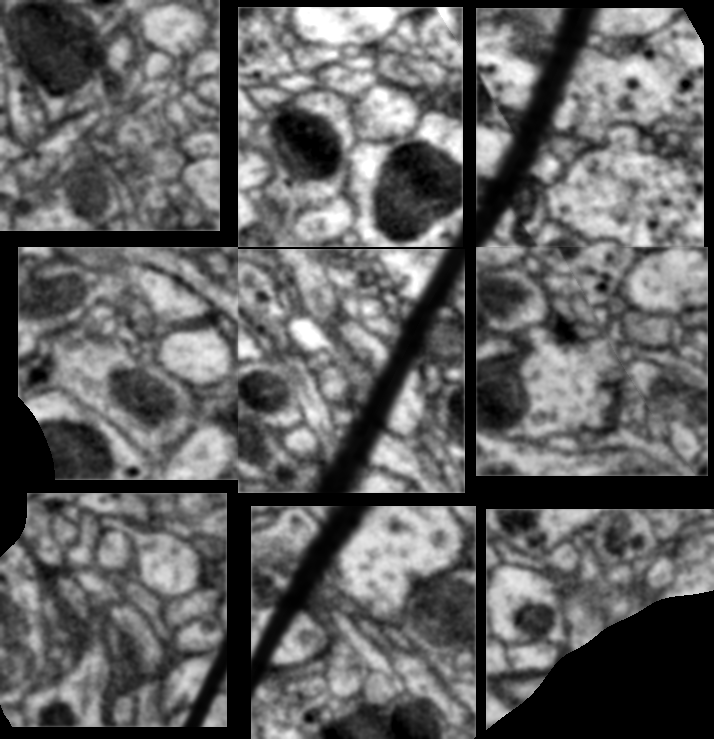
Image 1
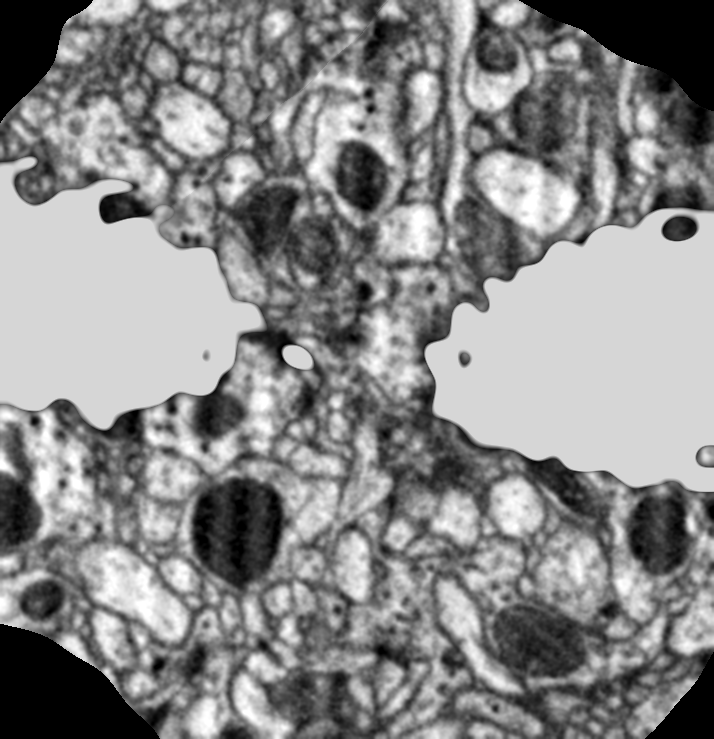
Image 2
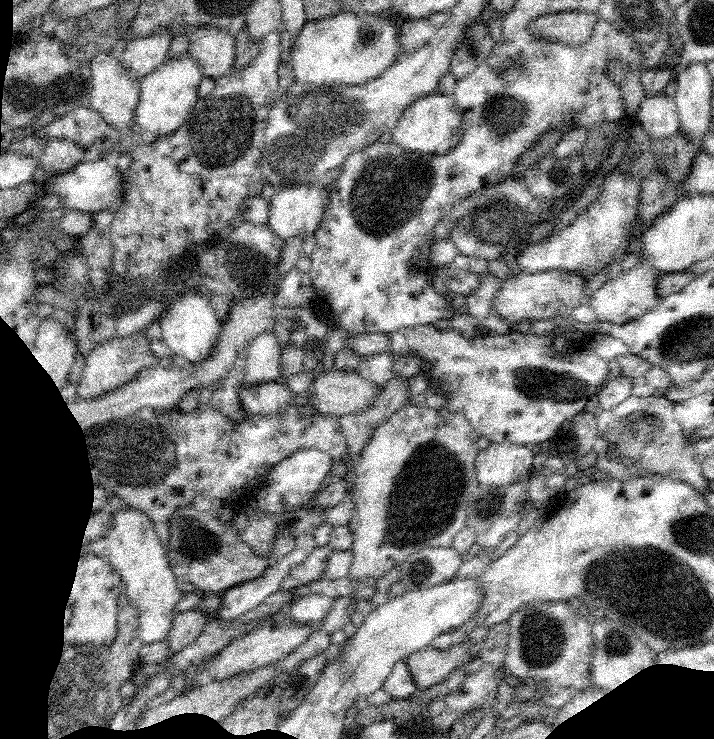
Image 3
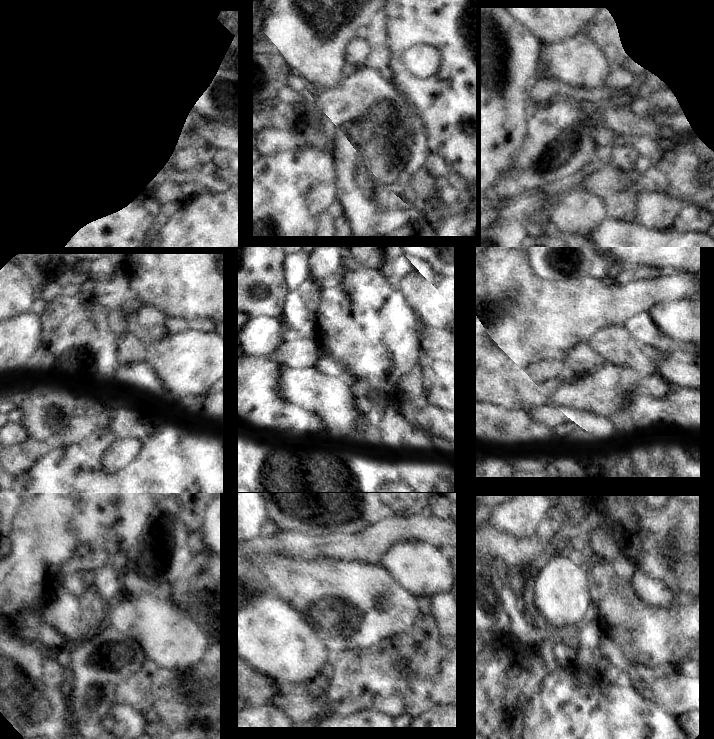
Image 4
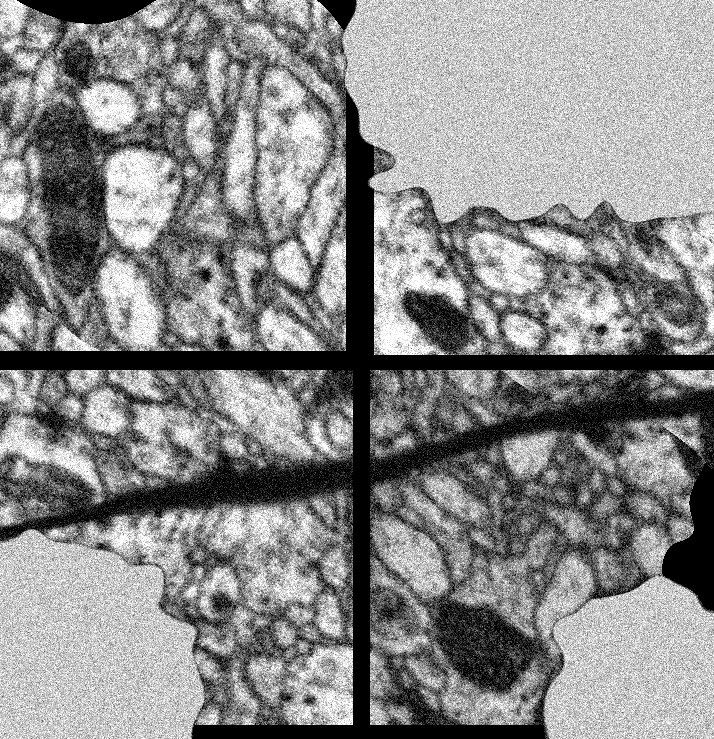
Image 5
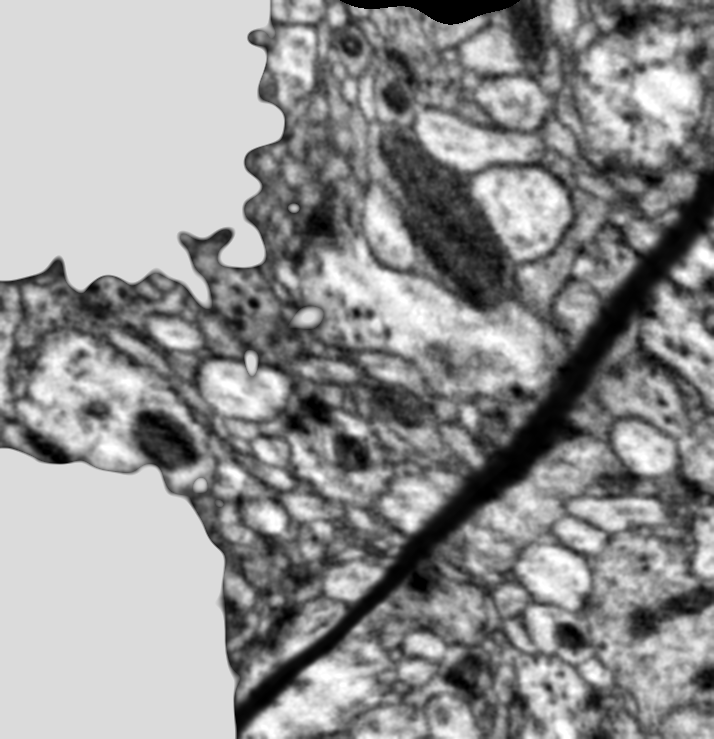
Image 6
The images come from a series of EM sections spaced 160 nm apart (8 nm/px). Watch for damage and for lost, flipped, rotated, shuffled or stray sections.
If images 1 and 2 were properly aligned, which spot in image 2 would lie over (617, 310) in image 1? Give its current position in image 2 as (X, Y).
(224, 130)

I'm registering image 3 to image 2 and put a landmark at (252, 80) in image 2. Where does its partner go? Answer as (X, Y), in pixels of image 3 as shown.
(688, 136)

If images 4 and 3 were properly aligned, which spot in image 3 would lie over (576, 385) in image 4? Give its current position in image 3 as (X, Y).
(315, 511)

